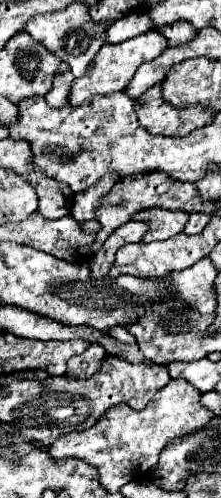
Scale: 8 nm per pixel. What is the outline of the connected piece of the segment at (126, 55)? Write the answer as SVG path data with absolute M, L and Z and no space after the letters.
M156 29L144 33L144 35L138 35L134 39L128 39L124 43L104 43L98 51L98 55L92 59L92 65L88 67L86 75L80 77L80 79L74 79L72 81L72 89L70 89L70 95L68 95L68 103L78 107L82 101L94 97L94 95L110 95L110 93L116 93L116 91L124 91L126 89L126 83L130 83L130 79L134 77L136 69L144 63L144 61L152 61L156 59L164 49L168 47L164 35Z

